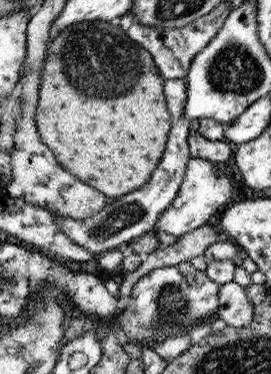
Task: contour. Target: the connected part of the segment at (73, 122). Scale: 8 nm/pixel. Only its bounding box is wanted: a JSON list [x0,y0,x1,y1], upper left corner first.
[37,20,171,198]

